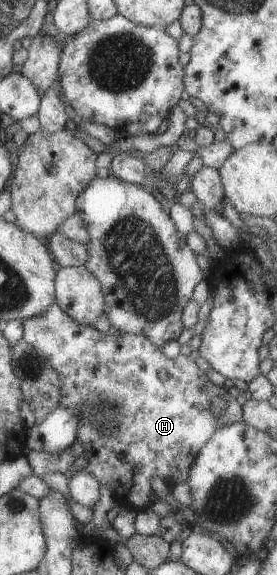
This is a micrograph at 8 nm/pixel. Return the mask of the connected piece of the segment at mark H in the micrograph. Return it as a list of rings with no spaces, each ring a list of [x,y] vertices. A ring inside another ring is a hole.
[[[54,301],[50,305],[50,309],[42,315],[34,315],[28,319],[22,319],[23,325],[23,340],[26,343],[30,343],[32,346],[36,347],[44,357],[46,361],[50,363],[58,375],[60,375],[60,381],[62,381],[62,397],[60,397],[60,404],[66,407],[72,407],[78,417],[80,417],[80,425],[78,425],[78,439],[82,441],[84,445],[83,454],[88,459],[88,465],[85,469],[88,473],[96,476],[99,483],[105,484],[108,483],[112,489],[114,489],[114,498],[116,499],[117,505],[125,506],[126,508],[131,508],[132,510],[136,509],[140,511],[145,508],[150,508],[153,505],[153,502],[150,502],[150,493],[152,493],[152,479],[155,477],[161,477],[170,485],[176,483],[184,483],[188,481],[190,467],[194,463],[198,452],[208,443],[211,435],[214,435],[214,431],[218,427],[229,426],[235,423],[240,423],[243,420],[243,407],[240,406],[236,397],[233,397],[230,392],[224,386],[215,385],[208,377],[206,372],[202,372],[200,367],[196,364],[196,360],[192,358],[190,354],[189,357],[186,355],[179,354],[178,357],[174,359],[168,358],[150,339],[146,339],[144,335],[136,335],[133,333],[122,333],[111,331],[109,333],[101,333],[92,325],[80,325],[76,323],[74,319],[70,319],[57,301]],[[160,371],[166,371],[168,373],[168,379],[160,379]],[[214,397],[222,397],[226,401],[226,410],[222,417],[216,417],[214,411],[212,411],[212,399]]]

